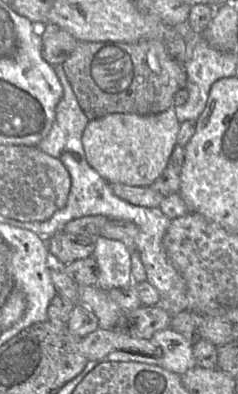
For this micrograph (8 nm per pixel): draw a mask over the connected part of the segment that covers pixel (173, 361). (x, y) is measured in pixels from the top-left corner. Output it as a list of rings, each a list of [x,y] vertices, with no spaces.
[[[167,328],[154,333],[150,341],[160,347],[159,366],[178,375],[196,366],[191,344],[181,334]]]

